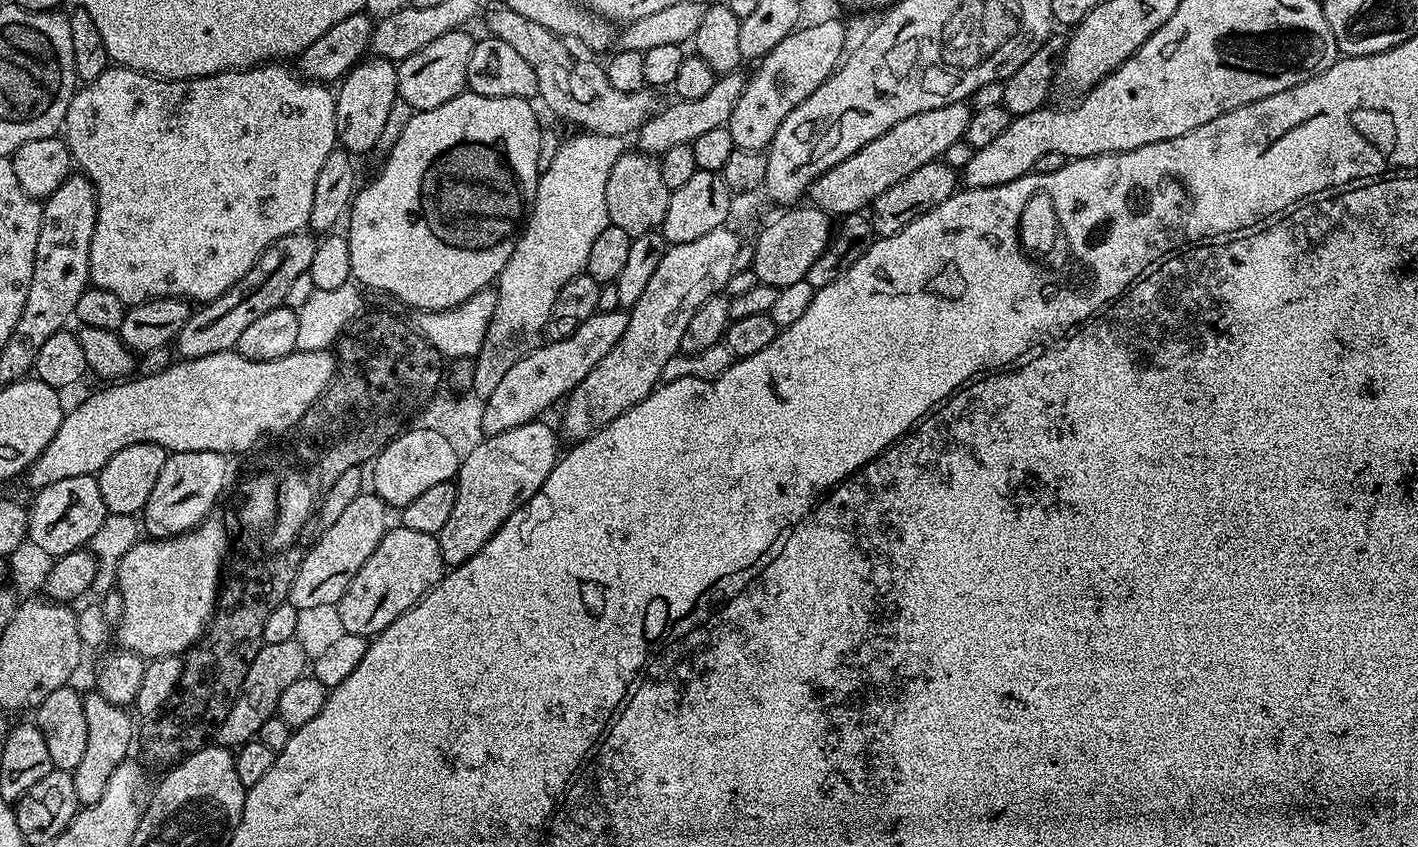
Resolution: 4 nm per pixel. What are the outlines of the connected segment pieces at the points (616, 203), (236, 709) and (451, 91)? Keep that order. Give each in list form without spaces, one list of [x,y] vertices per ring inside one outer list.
[[[625,150],[614,162],[614,170],[610,170],[610,178],[606,178],[606,210],[611,224],[626,230],[632,237],[647,232],[657,231],[666,218],[666,206],[670,206],[670,190],[666,182],[662,182],[662,170],[659,159],[655,155],[639,150]]]
[[[296,640],[261,644],[258,654],[254,654],[254,662],[250,662],[250,670],[246,670],[240,693],[232,700],[230,714],[226,714],[222,726],[218,726],[215,743],[221,748],[235,750],[246,741],[257,739],[262,730],[262,722],[276,715],[278,698],[282,698],[283,692],[293,682],[298,682],[300,676],[305,675],[309,664],[306,650]]]
[[[457,30],[442,34],[442,38],[434,38],[434,42],[430,42],[430,46],[422,46],[422,50],[410,54],[410,58],[399,61],[396,70],[398,74],[397,97],[405,100],[413,110],[425,112],[426,110],[434,110],[434,106],[442,106],[442,102],[450,102],[450,98],[459,96],[461,92],[465,91],[468,82],[470,54],[474,43],[473,37],[468,37],[466,33],[467,31]]]

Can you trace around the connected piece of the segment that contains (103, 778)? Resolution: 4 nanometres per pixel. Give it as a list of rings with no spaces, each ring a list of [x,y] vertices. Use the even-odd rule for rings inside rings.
[[[95,690],[85,691],[83,698],[82,710],[86,710],[86,750],[82,762],[78,762],[78,766],[71,773],[74,794],[78,794],[78,802],[82,806],[87,806],[102,798],[114,770],[118,770],[122,761],[129,759],[131,752],[128,751],[131,750],[132,744],[134,748],[134,732],[132,736],[133,717],[127,707],[109,702]]]

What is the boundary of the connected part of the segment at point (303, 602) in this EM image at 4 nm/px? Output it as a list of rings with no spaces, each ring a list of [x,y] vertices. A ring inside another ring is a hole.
[[[360,492],[358,498],[350,502],[350,507],[335,520],[334,526],[323,529],[319,533],[321,536],[313,542],[312,549],[301,555],[298,574],[294,574],[287,603],[297,609],[339,604],[342,594],[346,594],[346,586],[354,582],[354,574],[358,574],[366,558],[378,550],[378,542],[382,542],[390,524],[387,514],[389,515],[384,501],[377,498],[375,492]]]

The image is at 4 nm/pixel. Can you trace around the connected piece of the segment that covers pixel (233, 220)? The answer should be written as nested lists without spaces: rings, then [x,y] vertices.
[[[265,62],[255,68],[237,68],[230,72],[219,72],[209,76],[199,76],[189,80],[165,80],[159,76],[148,76],[144,72],[139,72],[133,68],[121,68],[119,66],[109,66],[105,72],[98,74],[98,78],[87,81],[83,86],[77,87],[72,96],[70,106],[66,110],[64,127],[62,129],[63,139],[66,141],[68,149],[72,152],[72,158],[75,167],[96,188],[96,225],[94,226],[94,238],[90,238],[90,274],[88,275],[91,287],[110,290],[110,294],[118,294],[126,306],[141,304],[147,300],[160,300],[164,296],[175,296],[183,298],[189,302],[207,302],[217,300],[222,294],[226,294],[236,285],[240,279],[246,275],[254,266],[254,262],[271,246],[278,242],[278,238],[286,238],[295,232],[303,232],[308,228],[308,219],[310,210],[314,206],[314,185],[318,179],[319,172],[322,171],[322,165],[326,158],[338,146],[336,139],[336,98],[331,87],[325,86],[315,80],[306,80],[300,75],[295,67],[287,68],[284,62]]]

